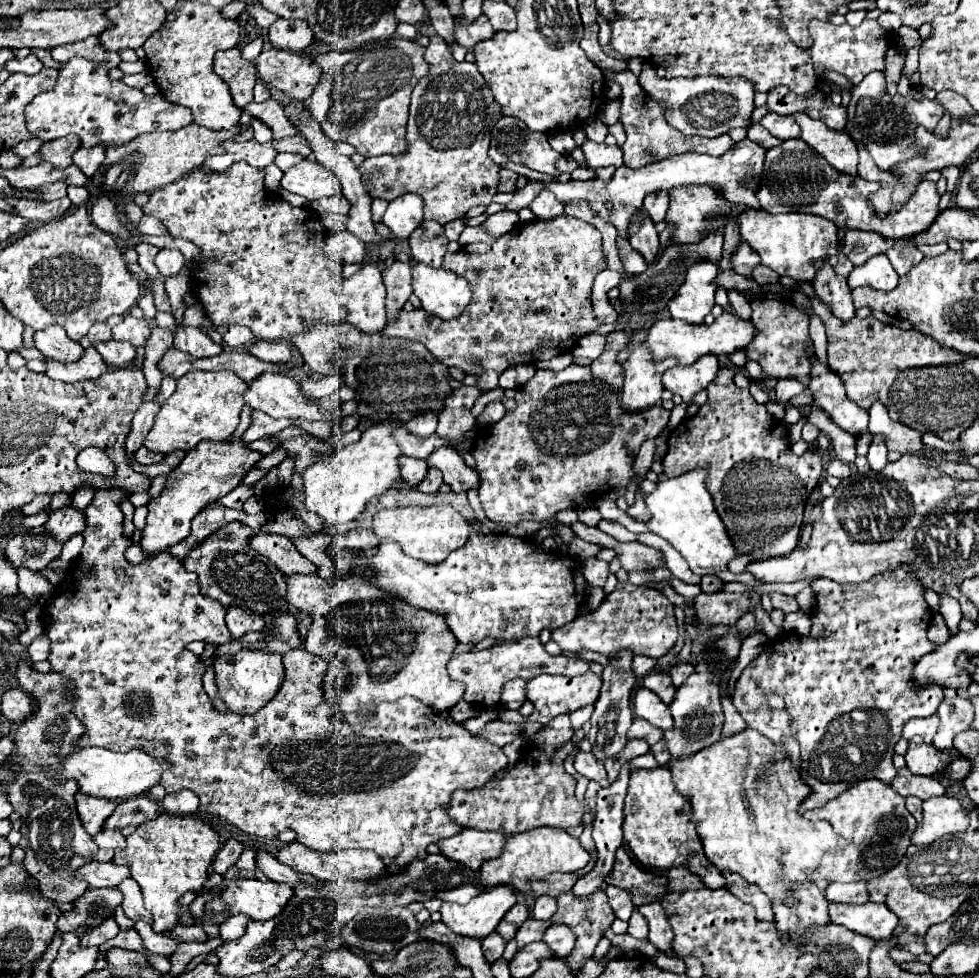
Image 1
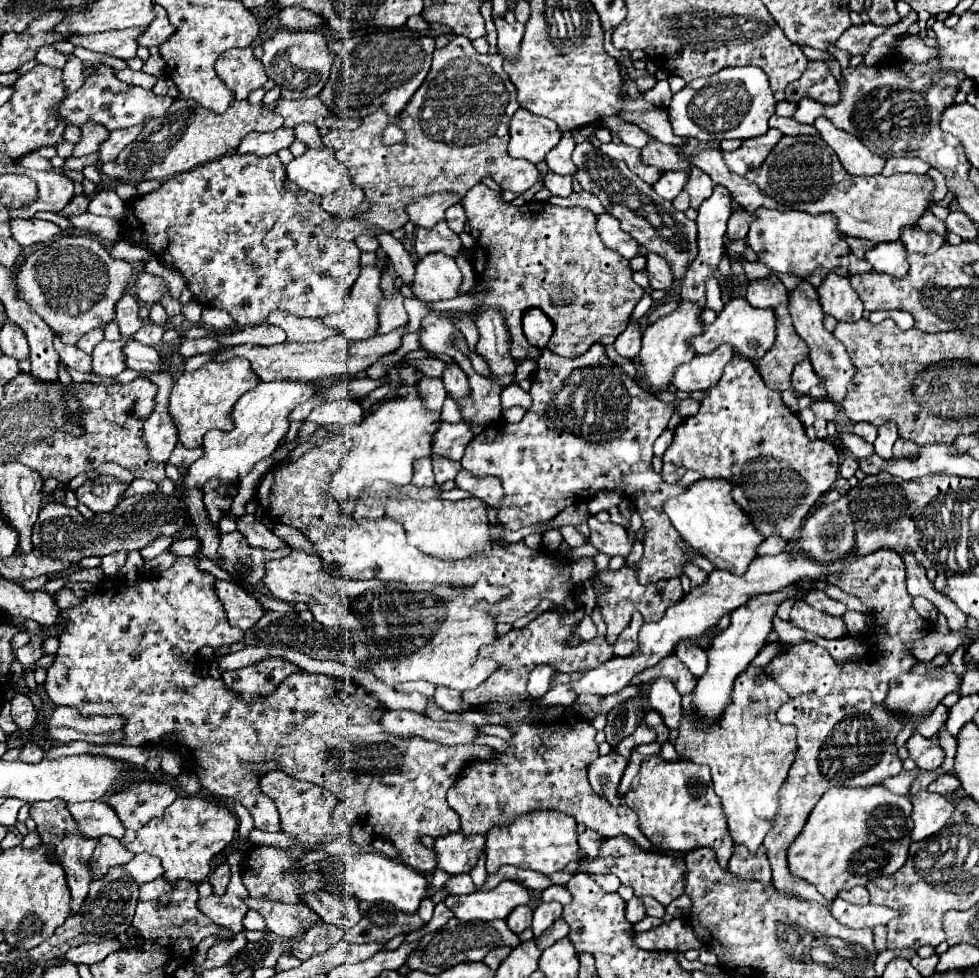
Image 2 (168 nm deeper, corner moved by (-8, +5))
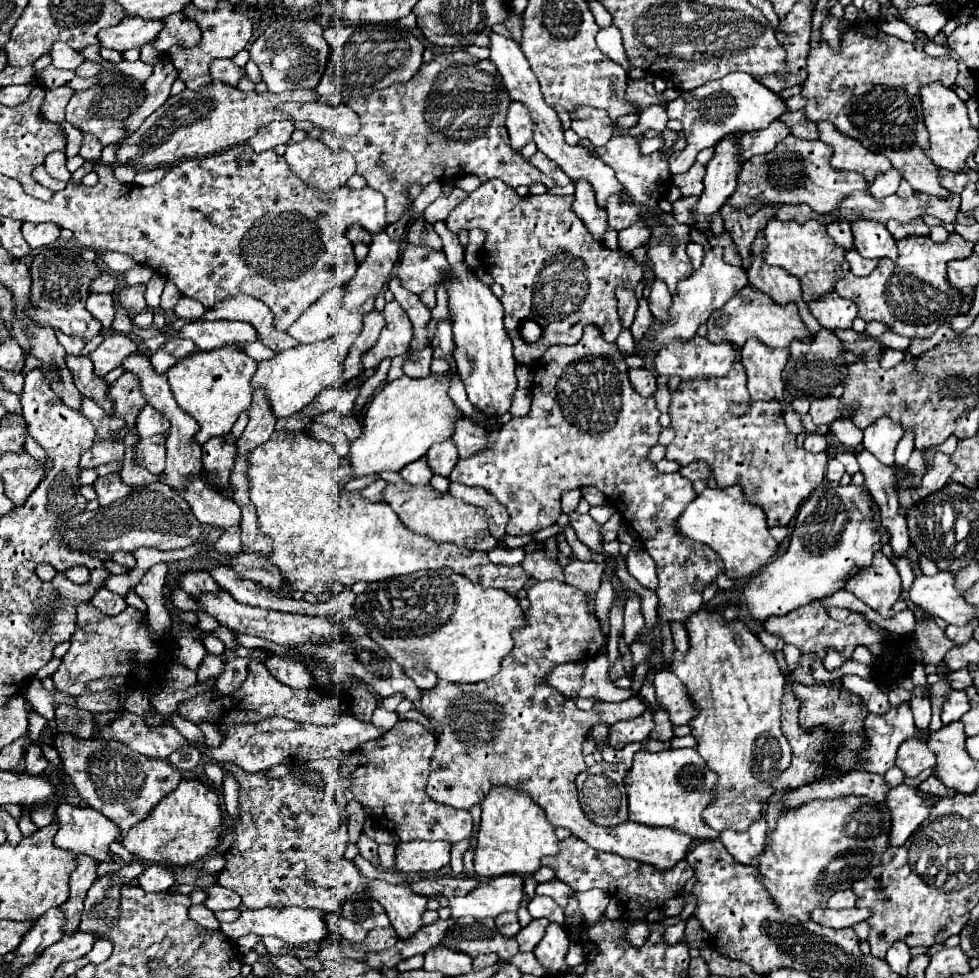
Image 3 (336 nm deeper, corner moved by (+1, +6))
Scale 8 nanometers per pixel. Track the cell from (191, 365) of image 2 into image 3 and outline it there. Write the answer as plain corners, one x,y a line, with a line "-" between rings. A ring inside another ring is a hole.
255,341
252,343
242,343
237,345
237,347
239,347
240,350
244,351
248,356
250,356
257,362
271,359
276,354
260,341

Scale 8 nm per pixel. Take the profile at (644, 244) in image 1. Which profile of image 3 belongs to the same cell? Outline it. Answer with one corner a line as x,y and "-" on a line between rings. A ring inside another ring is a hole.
655,280
653,286
651,286
651,296
649,296
651,314
657,320
663,320
663,316
667,316
667,308
669,306
671,306
671,292
663,284
663,280

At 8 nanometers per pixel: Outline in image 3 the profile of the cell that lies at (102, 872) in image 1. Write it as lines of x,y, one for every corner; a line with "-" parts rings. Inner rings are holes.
147,864
143,874
137,878
141,888
147,892
161,892
161,890
169,890
175,884
173,874
163,868
161,864

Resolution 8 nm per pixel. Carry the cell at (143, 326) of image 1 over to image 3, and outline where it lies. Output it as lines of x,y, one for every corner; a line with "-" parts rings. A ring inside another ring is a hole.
91,294
87,298
87,310
91,310
91,314
101,322
105,332
113,328
113,318
115,318
113,294

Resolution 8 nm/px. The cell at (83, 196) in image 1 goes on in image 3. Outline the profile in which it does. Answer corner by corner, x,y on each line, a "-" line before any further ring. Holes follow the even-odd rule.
57,150
57,152
51,152
51,154
47,154
47,158
45,158
43,164
45,166
45,170
55,178
55,180
65,180
65,182
69,182
69,178
71,178
71,172
65,168
65,152
61,150

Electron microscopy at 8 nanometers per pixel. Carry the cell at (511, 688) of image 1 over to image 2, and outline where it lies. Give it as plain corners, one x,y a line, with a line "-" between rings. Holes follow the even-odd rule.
538,665
532,673
530,673
530,679
528,679
528,693
536,699
544,697
548,691
550,691
550,683
554,679
558,671
552,667
552,665

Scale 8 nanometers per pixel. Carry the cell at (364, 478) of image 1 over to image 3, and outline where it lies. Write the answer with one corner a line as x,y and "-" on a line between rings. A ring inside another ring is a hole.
429,374
423,380
401,376
385,384
367,404
363,414
363,432
351,440
347,462
355,478
379,476
381,472
399,472
403,466
427,454
433,442
443,442
451,436
451,424
459,418
459,410
447,396
449,378
445,374

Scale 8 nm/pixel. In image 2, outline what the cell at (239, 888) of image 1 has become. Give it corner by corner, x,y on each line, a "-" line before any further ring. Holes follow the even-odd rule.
246,897
244,903
264,917
270,933
276,933
284,939
302,937
312,925
320,923
318,917
312,913
312,909
308,909
302,903
280,905
280,903
274,903
274,901
252,899
252,897

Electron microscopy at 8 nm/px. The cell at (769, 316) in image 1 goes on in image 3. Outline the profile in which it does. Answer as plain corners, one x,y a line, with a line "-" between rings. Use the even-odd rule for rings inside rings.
749,340
741,348
741,364
747,372
747,390
753,400
781,400
785,394
783,368
789,360
789,348
767,348

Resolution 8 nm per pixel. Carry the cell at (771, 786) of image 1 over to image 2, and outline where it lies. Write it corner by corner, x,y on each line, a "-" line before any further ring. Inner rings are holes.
748,665
734,681
734,691
732,691
730,699
732,701
720,715
720,721
716,721
716,725
706,725
704,719
694,713
692,695
682,697
684,717
680,721
680,729
678,729
680,735
674,743
674,747
682,759
710,767
712,779
714,779
714,791
722,801
724,815
728,819
728,831
730,831
732,839
740,845
746,845
748,851
754,853
762,845
766,833
772,827
772,817
778,811
778,791
788,777
788,769
794,763
796,749
798,749
796,747
796,729
790,725
782,725
776,719
776,711
780,709
780,705
784,701
788,701
788,695
776,685
774,677
768,675
766,667

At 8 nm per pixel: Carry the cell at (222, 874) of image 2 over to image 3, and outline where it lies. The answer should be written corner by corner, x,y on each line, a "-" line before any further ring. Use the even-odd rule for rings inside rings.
213,884
207,888
207,898
203,902
209,910
217,912
217,910
229,910
229,908
237,908
241,904
239,894
223,888
221,884

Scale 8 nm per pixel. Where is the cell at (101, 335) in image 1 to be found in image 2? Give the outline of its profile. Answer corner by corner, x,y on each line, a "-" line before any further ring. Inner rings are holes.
92,329
90,333
86,333
76,345
82,349
82,351
86,351
86,353
92,353
92,349
104,339
104,335
102,335
104,331
102,329

